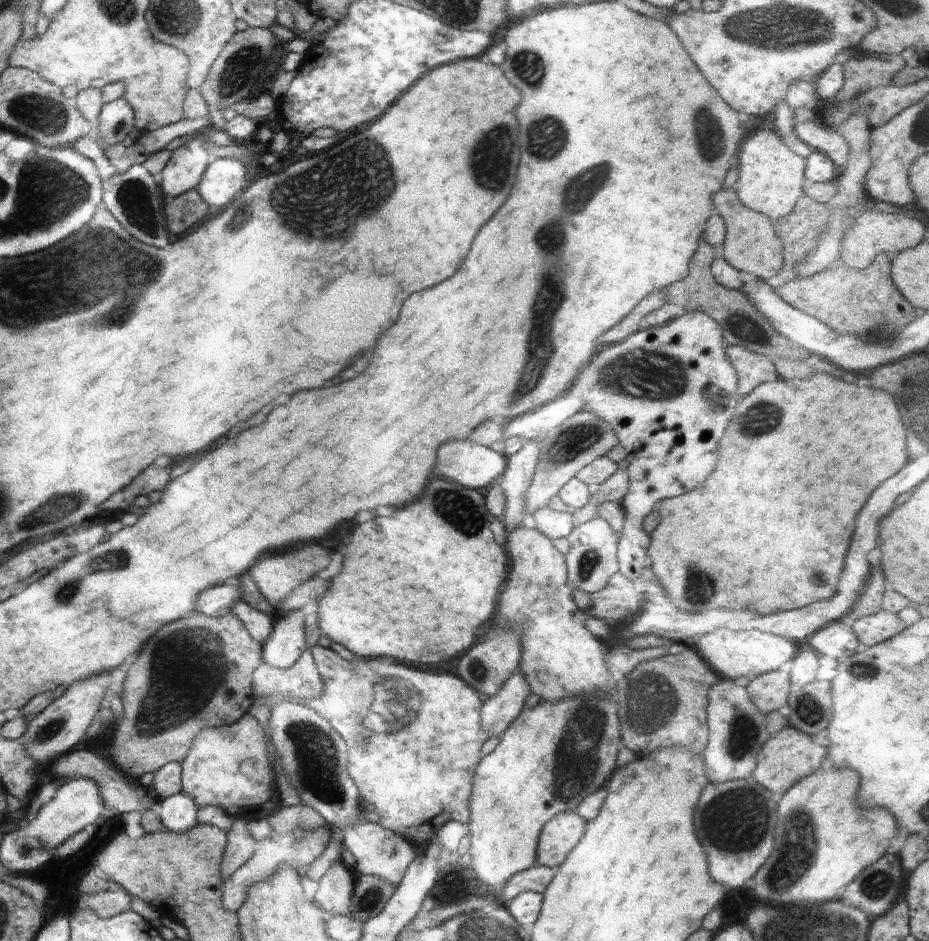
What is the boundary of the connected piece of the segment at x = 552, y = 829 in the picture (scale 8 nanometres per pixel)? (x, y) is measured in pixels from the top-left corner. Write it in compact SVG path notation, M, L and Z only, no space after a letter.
M576 812L556 814L540 832L536 852L538 864L546 864L550 868L562 864L584 836L584 826L586 822Z

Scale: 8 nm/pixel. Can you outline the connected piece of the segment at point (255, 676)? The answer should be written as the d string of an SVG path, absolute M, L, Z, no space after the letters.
M306 650L306 652L302 652L302 655L292 666L288 666L288 668L274 668L274 666L268 666L266 663L262 663L261 666L258 666L256 670L253 670L251 675L252 680L254 680L254 684L252 684L252 696L254 700L264 700L264 698L288 698L288 694L290 696L294 696L294 698L298 698L298 703L300 703L300 698L310 698L310 696L318 696L320 694L320 690L322 690L322 680L320 680L320 674L318 674L318 670L316 670L316 664L313 660L313 655L310 654L310 650Z

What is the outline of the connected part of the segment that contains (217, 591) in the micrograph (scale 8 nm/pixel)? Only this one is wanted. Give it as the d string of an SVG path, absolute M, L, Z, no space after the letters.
M212 586L196 596L194 610L204 616L226 616L236 598L240 598L238 586Z

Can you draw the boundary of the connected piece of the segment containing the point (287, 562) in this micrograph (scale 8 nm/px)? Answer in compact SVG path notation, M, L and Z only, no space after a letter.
M304 544L302 550L288 550L288 552L282 552L282 554L272 554L260 562L256 562L252 568L250 568L250 576L252 580L258 584L260 592L264 594L264 598L268 602L272 602L274 606L278 606L298 584L302 584L304 580L312 578L318 570L322 570L324 566L328 566L330 562L330 552L318 544Z

